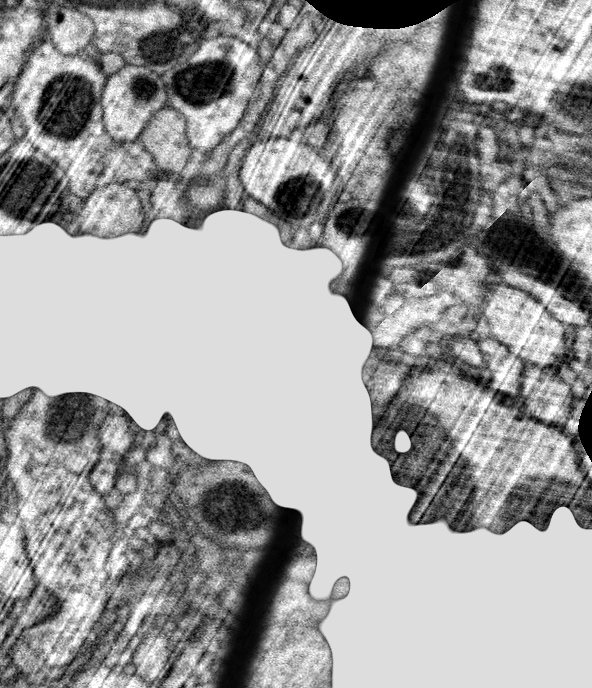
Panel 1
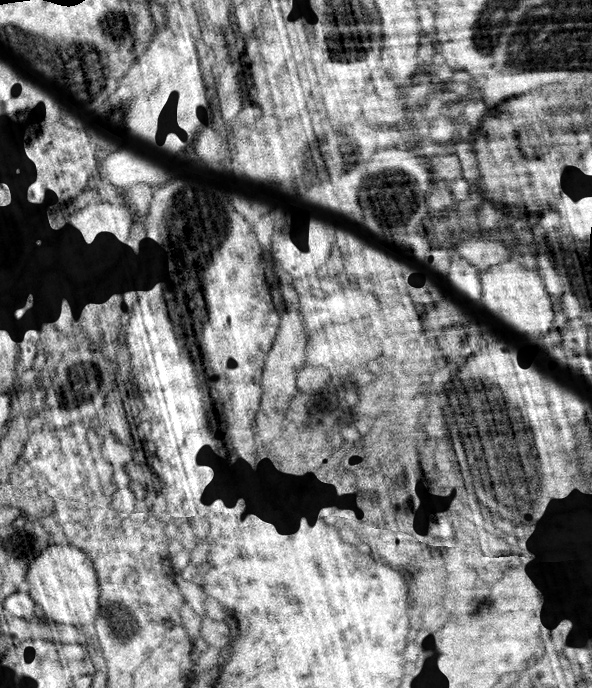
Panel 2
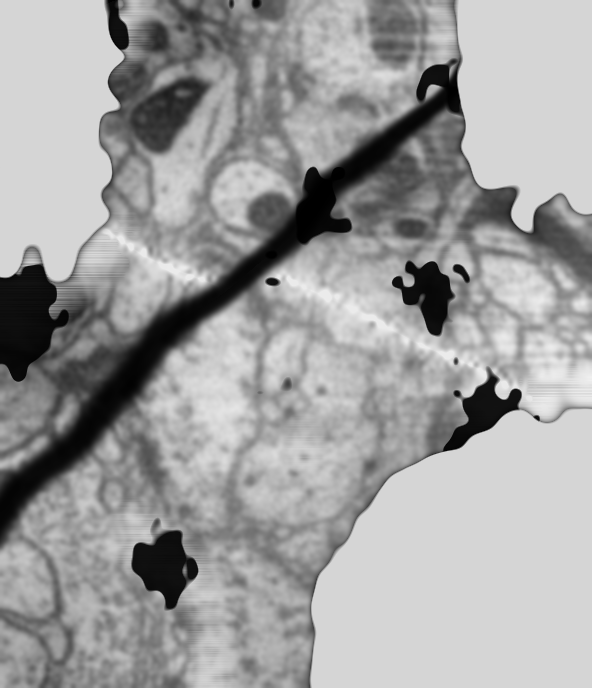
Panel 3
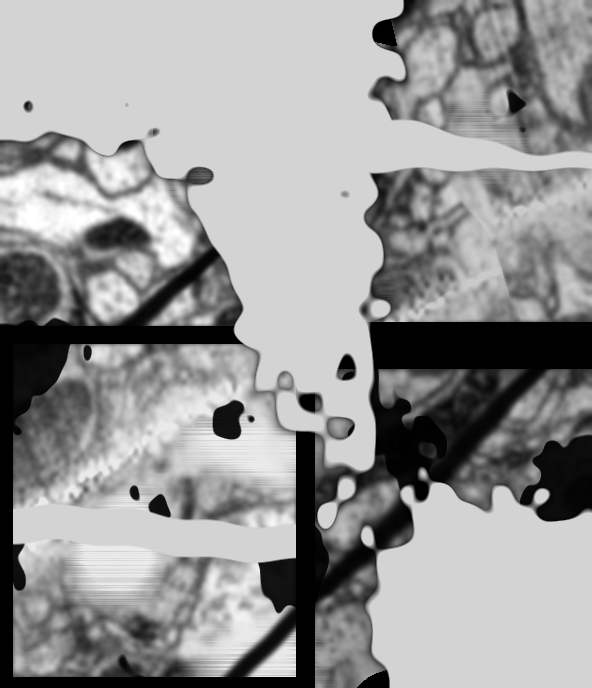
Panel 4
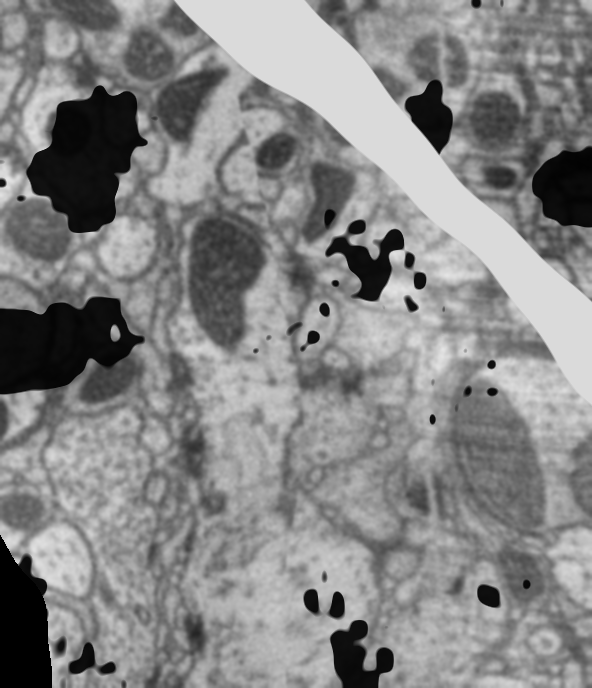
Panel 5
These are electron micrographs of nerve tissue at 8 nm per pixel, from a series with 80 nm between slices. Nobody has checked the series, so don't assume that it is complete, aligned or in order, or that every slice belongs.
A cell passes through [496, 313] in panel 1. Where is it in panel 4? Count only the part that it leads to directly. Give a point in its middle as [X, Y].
[428, 60]

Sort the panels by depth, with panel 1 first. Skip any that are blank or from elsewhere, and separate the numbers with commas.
1, 3, 5, 2, 4

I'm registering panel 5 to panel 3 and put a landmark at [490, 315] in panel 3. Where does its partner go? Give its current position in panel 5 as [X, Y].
[575, 259]

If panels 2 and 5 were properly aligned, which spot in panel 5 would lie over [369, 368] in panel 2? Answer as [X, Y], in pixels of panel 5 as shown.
[395, 360]

